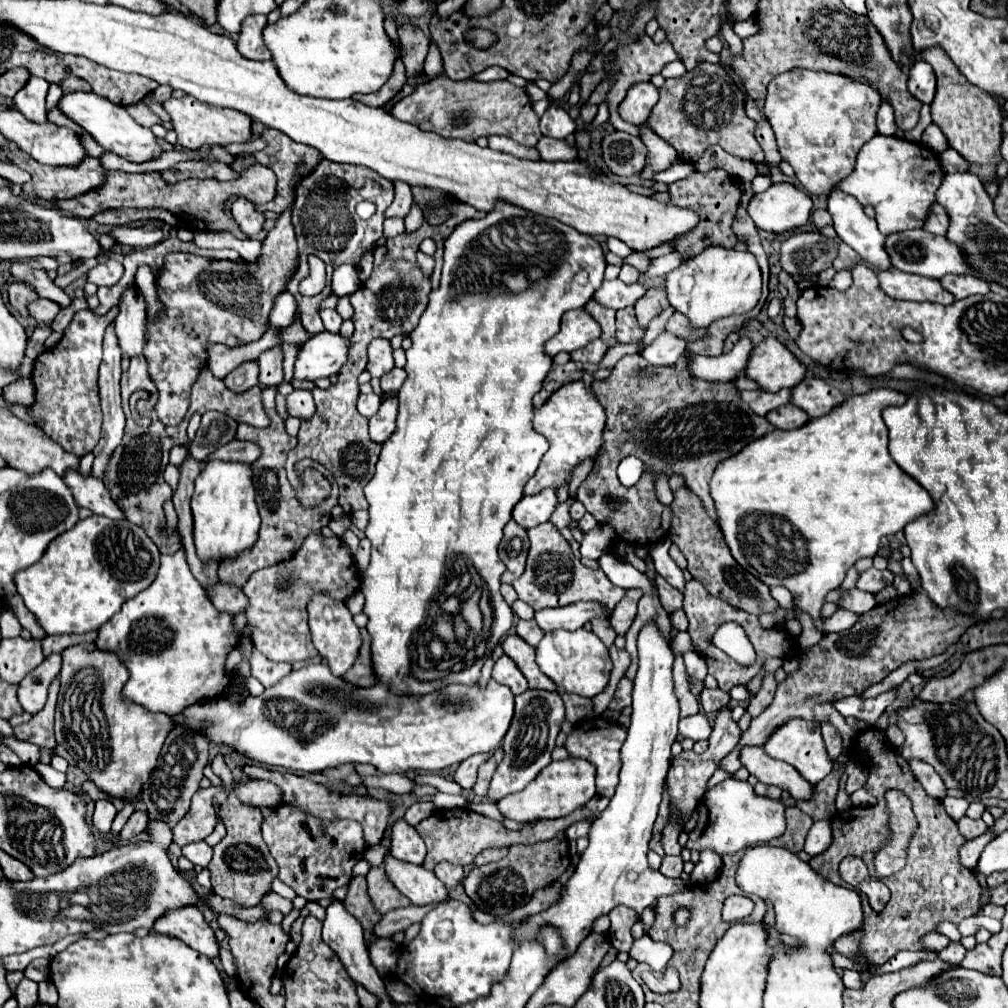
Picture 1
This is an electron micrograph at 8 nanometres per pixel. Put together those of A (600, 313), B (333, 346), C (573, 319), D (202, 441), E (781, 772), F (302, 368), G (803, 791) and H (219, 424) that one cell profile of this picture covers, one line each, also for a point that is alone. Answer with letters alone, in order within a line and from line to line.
A
B F
C
D H
E G

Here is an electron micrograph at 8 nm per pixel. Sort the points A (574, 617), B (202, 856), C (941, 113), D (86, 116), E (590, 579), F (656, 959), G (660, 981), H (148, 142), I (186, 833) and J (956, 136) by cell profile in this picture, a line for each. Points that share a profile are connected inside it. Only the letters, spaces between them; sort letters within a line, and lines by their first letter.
A
B
C J
D H
E
F
G
I

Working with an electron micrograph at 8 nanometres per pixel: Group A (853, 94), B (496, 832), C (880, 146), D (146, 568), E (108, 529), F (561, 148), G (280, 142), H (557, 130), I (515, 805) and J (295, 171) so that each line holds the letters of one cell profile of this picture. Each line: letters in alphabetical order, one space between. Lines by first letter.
A
B
C
D E
F
G J
H
I

